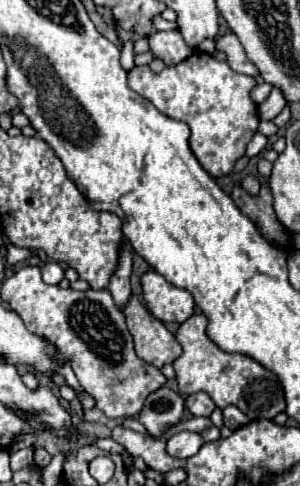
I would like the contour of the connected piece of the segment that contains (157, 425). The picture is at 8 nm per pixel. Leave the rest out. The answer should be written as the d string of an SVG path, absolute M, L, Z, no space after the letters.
M161 387L147 397L145 407L137 419L145 425L149 435L159 437L181 421L183 409L185 409L185 399L177 391Z

